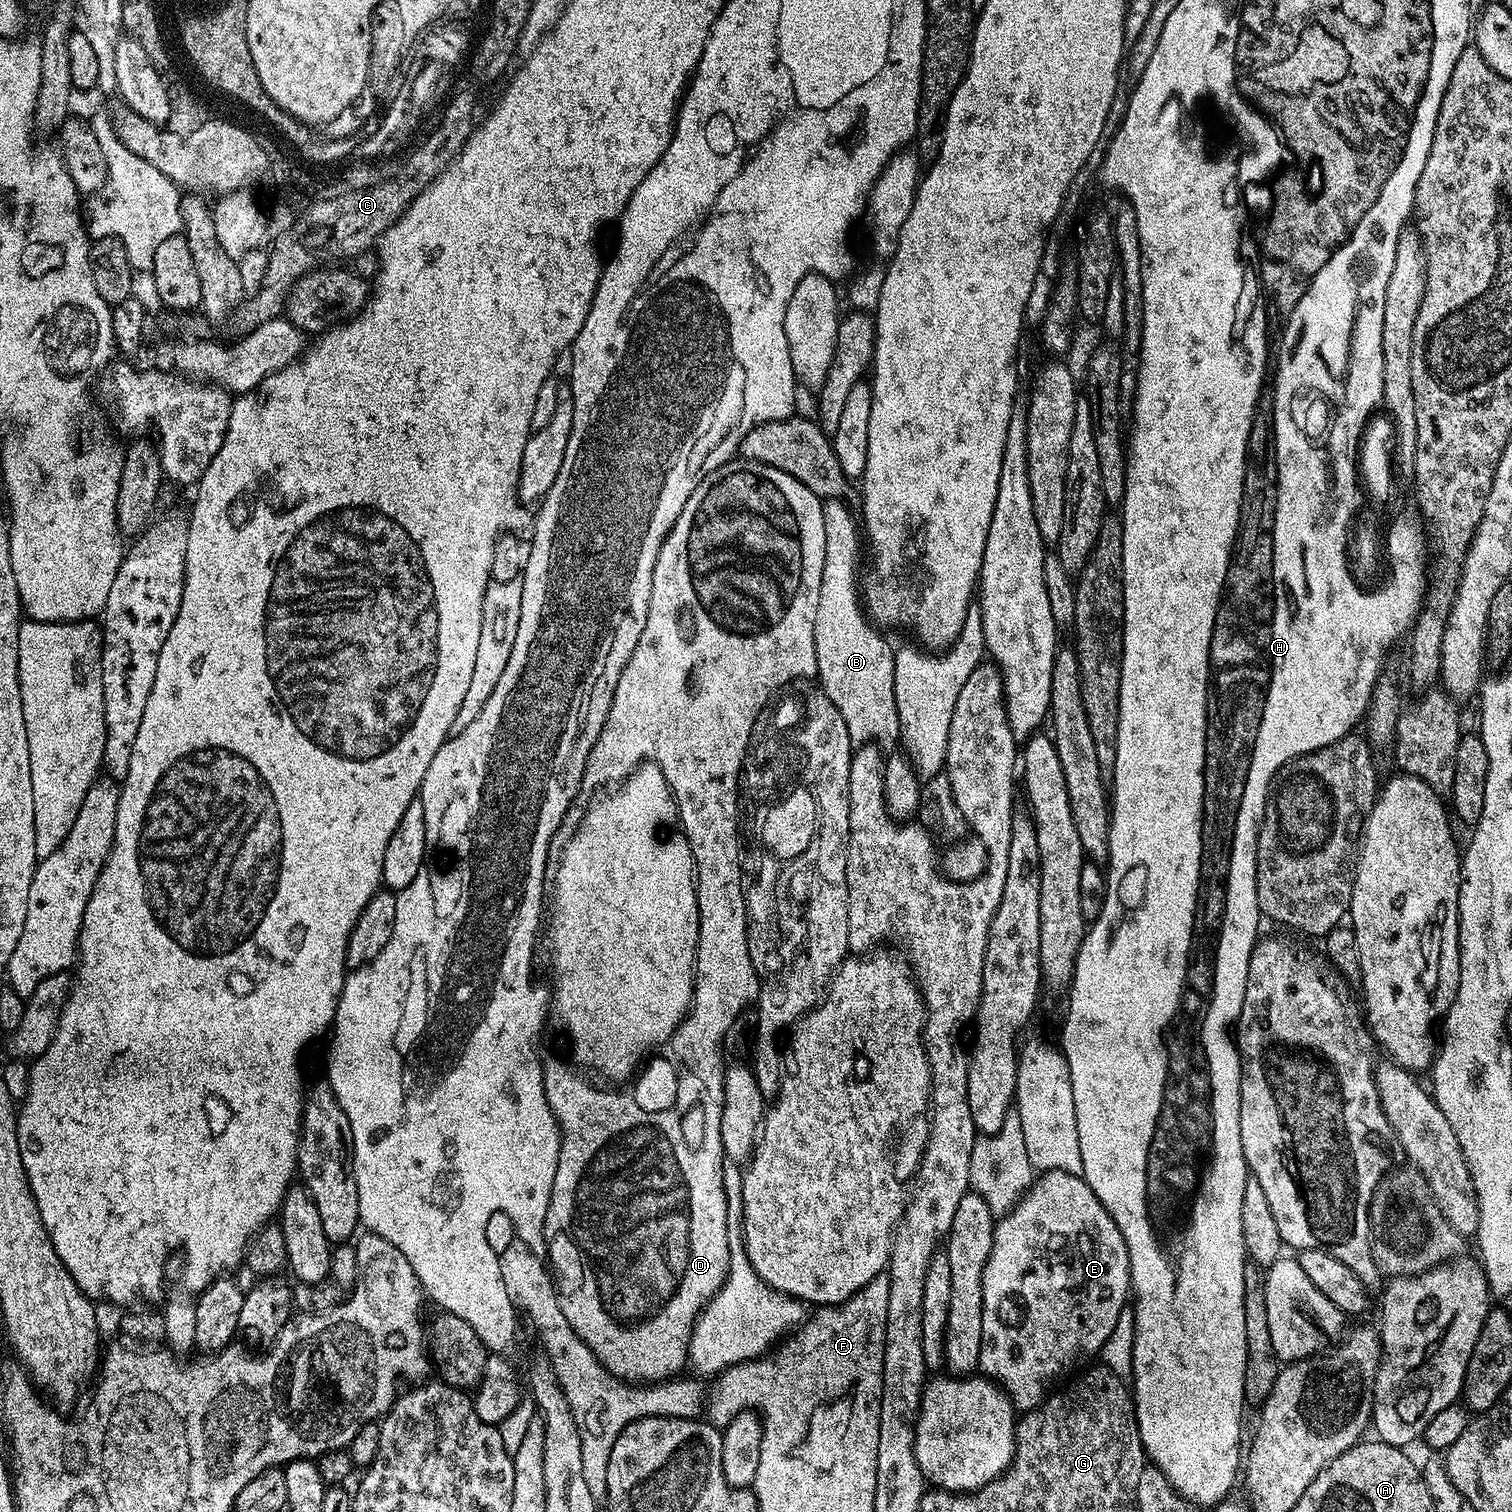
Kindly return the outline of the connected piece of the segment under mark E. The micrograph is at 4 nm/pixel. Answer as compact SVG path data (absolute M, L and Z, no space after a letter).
M1045 1172L1037 1175L1014 1210L999 1217L994 1246L982 1272L982 1354L979 1371L997 1383L1012 1400L1013 1408L1037 1408L1056 1384L1083 1356L1095 1357L1110 1338L1118 1314L1130 1300L1130 1254L1122 1230L1098 1202L1083 1175Z

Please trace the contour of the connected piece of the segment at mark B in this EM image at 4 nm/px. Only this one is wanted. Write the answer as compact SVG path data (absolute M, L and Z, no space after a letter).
M825 499L824 521L826 522L826 562L822 566L822 586L818 594L818 614L814 614L814 650L816 651L816 676L820 689L838 706L838 714L842 714L842 722L846 722L846 730L850 734L853 745L874 744L884 750L892 750L897 747L900 738L900 723L898 722L898 706L894 706L894 648L883 640L881 633L877 631L871 620L866 618L866 613L862 607L862 592L858 587L858 572L856 576L856 558L862 552L862 532L858 527L857 517L848 508L843 499Z

